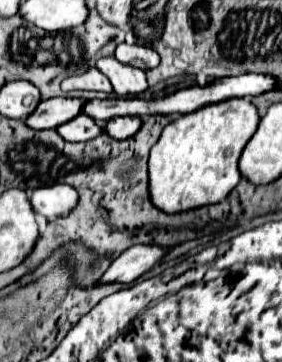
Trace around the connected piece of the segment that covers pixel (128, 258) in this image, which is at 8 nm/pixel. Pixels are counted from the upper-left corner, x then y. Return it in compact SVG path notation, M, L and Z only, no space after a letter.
M130 246L126 248L118 258L112 260L108 270L102 274L98 284L132 284L136 278L140 278L144 272L148 272L158 260L168 252L168 248L162 246Z

